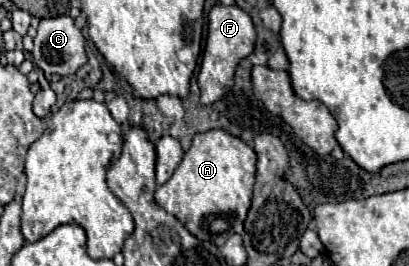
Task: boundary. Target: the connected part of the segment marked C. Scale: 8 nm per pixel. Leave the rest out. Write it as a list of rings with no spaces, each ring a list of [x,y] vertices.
[[[56,16],[56,18],[44,18],[38,24],[38,34],[34,38],[34,64],[44,72],[44,74],[60,74],[60,76],[70,76],[76,74],[86,62],[86,40],[80,32],[80,28],[74,24],[72,16]]]

